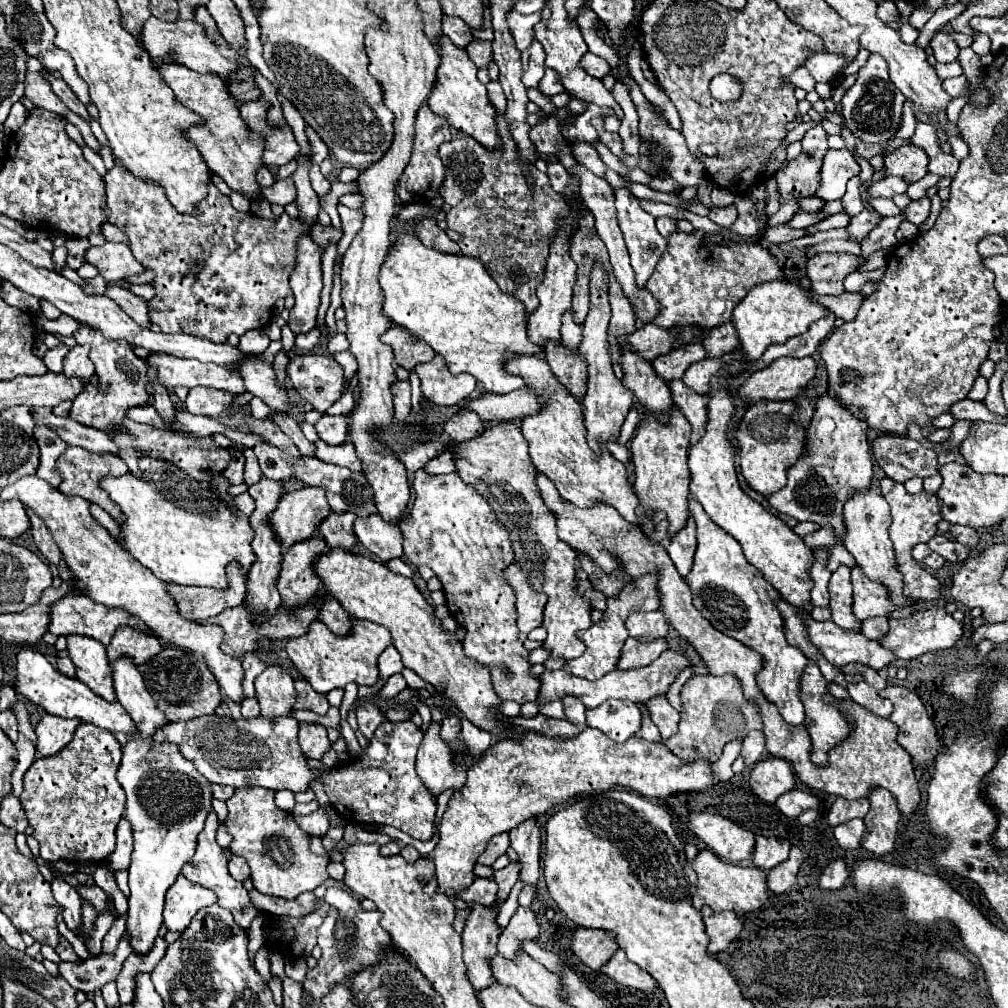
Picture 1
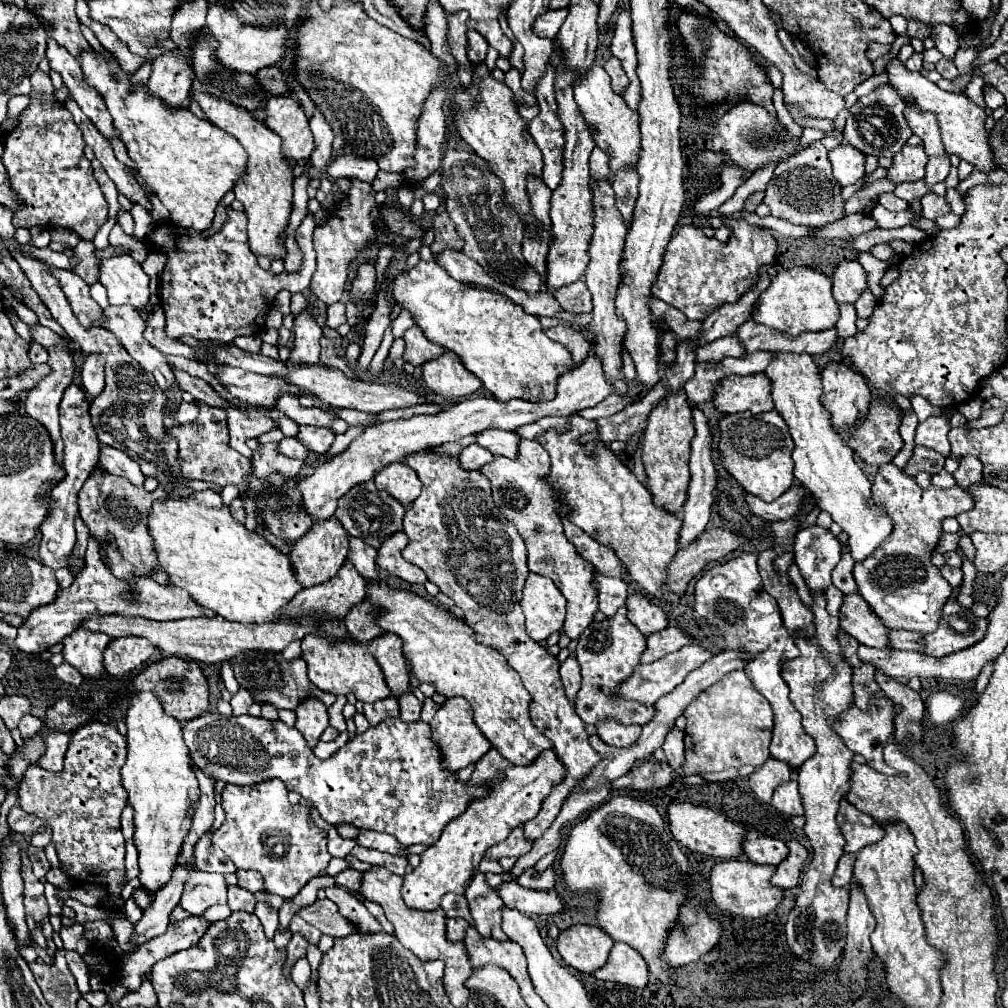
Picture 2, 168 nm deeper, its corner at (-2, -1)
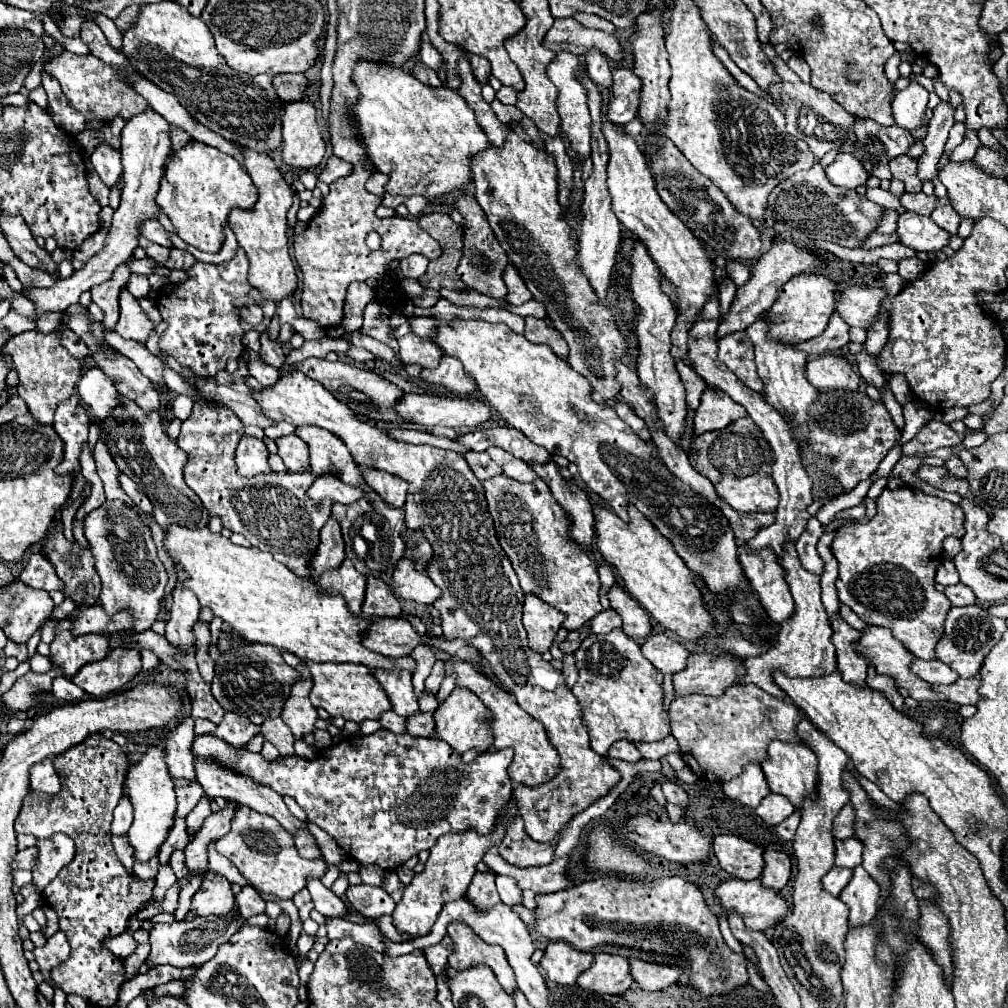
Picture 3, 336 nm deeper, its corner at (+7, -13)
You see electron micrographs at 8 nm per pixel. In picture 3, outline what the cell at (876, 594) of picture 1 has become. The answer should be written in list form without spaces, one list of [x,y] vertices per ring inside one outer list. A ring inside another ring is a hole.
[[[915,487],[883,489],[875,499],[877,513],[865,525],[847,523],[839,527],[833,539],[833,555],[839,561],[837,591],[841,603],[849,605],[865,623],[891,629],[907,651],[919,659],[935,659],[935,643],[943,633],[943,619],[951,607],[949,599],[935,589],[935,571],[943,559],[943,539],[947,535],[963,537],[963,509],[955,503],[921,493]]]

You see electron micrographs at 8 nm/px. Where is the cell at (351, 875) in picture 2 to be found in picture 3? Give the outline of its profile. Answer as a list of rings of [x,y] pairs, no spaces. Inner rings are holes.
[[[349,885],[345,897],[353,905],[353,909],[365,917],[391,915],[395,909],[395,901],[381,887],[375,885]]]

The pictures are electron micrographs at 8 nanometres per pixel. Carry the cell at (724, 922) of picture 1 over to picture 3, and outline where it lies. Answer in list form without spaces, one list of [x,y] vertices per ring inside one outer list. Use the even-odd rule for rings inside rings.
[[[631,959],[631,975],[635,983],[647,991],[659,991],[669,985],[673,985],[683,967],[679,965],[669,965],[669,963],[653,963],[653,961],[641,961],[641,959]]]

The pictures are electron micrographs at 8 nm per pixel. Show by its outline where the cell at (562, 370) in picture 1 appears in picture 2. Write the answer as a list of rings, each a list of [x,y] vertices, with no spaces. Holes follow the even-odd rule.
[[[556,325],[556,327],[550,327],[544,331],[552,341],[558,341],[562,343],[564,347],[568,347],[568,351],[572,351],[572,359],[574,363],[582,363],[586,357],[588,357],[588,351],[590,351],[590,343],[574,329],[566,327],[566,325]]]

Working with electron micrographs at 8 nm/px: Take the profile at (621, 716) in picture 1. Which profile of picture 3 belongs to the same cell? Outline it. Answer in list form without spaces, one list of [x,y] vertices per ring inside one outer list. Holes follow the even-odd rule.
[[[617,741],[609,749],[609,757],[617,757],[617,759],[623,759],[623,761],[635,763],[635,761],[641,759],[641,753],[639,753],[639,749],[631,741]]]

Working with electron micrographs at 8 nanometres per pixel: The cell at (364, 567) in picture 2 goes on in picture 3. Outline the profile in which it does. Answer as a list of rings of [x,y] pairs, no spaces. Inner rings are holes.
[[[367,577],[363,615],[365,617],[399,617],[399,613],[401,613],[401,607],[391,587],[377,577]]]

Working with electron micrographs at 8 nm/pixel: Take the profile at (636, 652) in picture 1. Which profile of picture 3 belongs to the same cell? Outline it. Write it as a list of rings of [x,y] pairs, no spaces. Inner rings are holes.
[[[651,635],[649,639],[645,639],[641,643],[641,653],[663,675],[681,671],[689,657],[689,651],[685,651],[675,639],[669,639],[667,635]]]

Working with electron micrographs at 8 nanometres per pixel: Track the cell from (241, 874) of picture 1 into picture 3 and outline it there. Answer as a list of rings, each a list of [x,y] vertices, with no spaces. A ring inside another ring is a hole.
[[[251,885],[241,887],[241,893],[235,895],[235,905],[237,905],[241,917],[245,917],[245,919],[251,917],[251,915],[257,915],[257,913],[263,913],[265,911],[263,897]]]

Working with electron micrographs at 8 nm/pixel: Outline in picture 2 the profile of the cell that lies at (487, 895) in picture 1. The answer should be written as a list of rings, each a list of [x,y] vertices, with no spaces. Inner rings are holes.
[[[516,881],[504,883],[498,889],[498,895],[508,907],[516,907],[528,915],[556,915],[566,909],[564,899],[554,891],[530,891]]]

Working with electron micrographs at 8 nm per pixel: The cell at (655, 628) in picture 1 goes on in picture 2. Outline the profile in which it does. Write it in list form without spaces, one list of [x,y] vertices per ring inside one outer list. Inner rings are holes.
[[[630,591],[628,599],[626,599],[626,609],[628,609],[628,619],[644,633],[656,633],[668,627],[666,621],[666,613],[662,611],[660,605],[656,605],[652,599],[648,599],[644,593],[640,591]]]

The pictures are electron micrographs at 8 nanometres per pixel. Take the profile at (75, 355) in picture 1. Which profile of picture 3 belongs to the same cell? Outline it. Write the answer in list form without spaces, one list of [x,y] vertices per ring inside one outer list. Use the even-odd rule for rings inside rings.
[[[93,367],[85,371],[77,385],[77,393],[85,407],[93,413],[93,417],[107,419],[111,413],[111,407],[117,403],[117,389],[113,379],[109,379],[99,367]]]

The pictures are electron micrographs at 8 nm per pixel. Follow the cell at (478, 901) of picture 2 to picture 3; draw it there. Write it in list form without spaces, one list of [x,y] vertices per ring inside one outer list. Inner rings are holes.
[[[475,873],[471,885],[465,893],[465,899],[479,911],[487,911],[487,907],[501,903],[501,899],[495,891],[495,875],[493,873]]]

